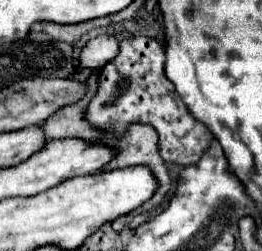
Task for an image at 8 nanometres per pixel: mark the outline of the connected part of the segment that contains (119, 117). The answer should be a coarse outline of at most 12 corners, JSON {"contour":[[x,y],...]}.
{"contour":[[125,39],[99,73],[87,121],[113,137],[159,133],[163,161],[211,143],[163,73],[165,49]]}

